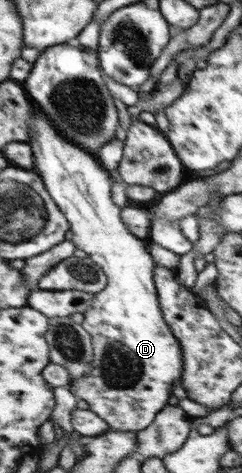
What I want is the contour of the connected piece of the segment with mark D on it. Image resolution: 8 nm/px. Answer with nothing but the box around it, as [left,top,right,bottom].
[28,102,182,434]

